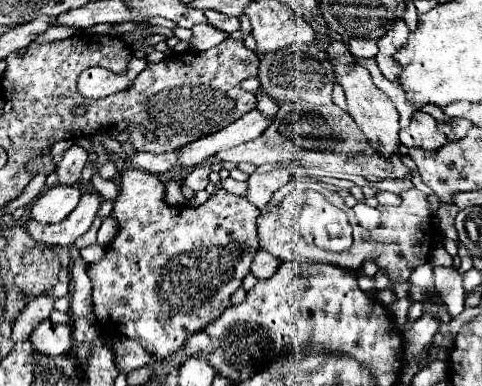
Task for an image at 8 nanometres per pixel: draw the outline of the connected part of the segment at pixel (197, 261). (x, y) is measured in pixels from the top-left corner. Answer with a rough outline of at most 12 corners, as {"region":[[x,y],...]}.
{"region":[[125,169],[101,327],[171,357],[251,273],[259,209]]}

